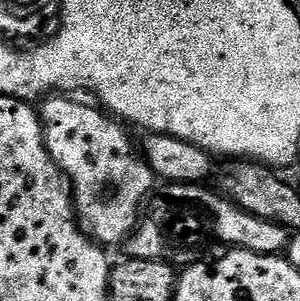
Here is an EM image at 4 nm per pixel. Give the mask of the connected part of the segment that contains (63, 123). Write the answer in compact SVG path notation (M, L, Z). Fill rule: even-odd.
M78 98L42 100L43 140L55 164L71 182L79 228L100 245L122 244L136 226L135 214L157 184L157 177L137 150L137 143L131 140L132 132L120 120L98 106L90 107L75 99Z

